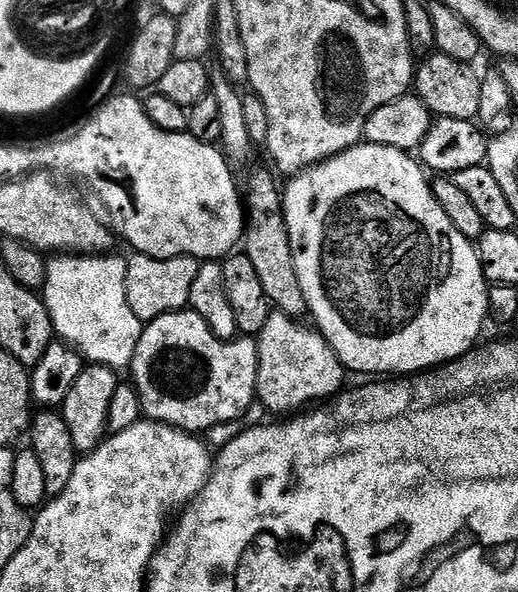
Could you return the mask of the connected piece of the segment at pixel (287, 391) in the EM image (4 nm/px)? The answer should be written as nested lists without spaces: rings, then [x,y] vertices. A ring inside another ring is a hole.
[[[271,313],[268,317],[268,325],[264,325],[262,332],[256,336],[256,342],[258,344],[258,393],[256,399],[259,404],[263,403],[274,414],[271,416],[293,416],[319,401],[326,401],[337,396],[343,390],[342,378],[347,378],[348,372],[338,359],[338,354],[328,345],[328,341],[321,331],[310,325],[305,327],[302,321],[295,316]]]

